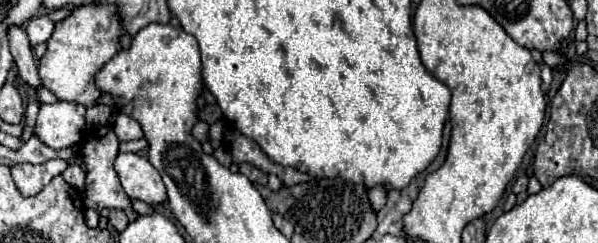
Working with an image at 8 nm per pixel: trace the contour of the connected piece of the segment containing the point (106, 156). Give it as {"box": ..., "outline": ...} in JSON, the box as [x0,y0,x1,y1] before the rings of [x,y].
{"box":[81,126,139,220],"outline":[[[103,126],[99,130],[95,130],[93,134],[89,134],[85,140],[83,140],[83,146],[81,146],[81,158],[85,162],[85,172],[87,172],[87,184],[85,184],[85,208],[93,208],[97,212],[101,212],[103,208],[117,208],[117,210],[123,210],[127,212],[127,218],[129,220],[135,220],[139,214],[133,210],[133,204],[131,204],[131,198],[123,192],[123,186],[119,182],[119,176],[113,168],[113,162],[115,162],[115,156],[117,156],[117,150],[119,150],[119,140],[113,132],[111,126]]]}

